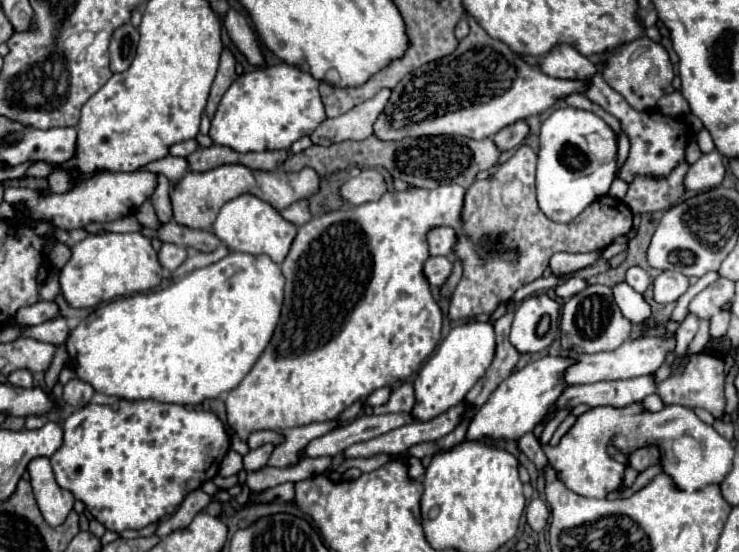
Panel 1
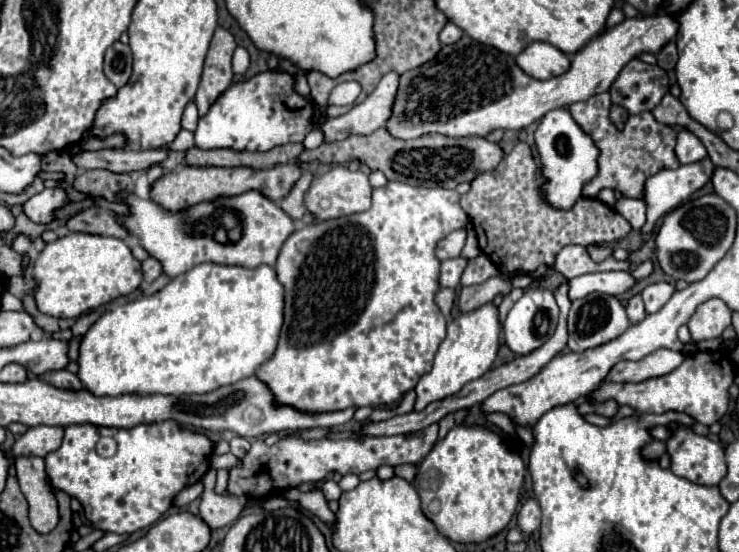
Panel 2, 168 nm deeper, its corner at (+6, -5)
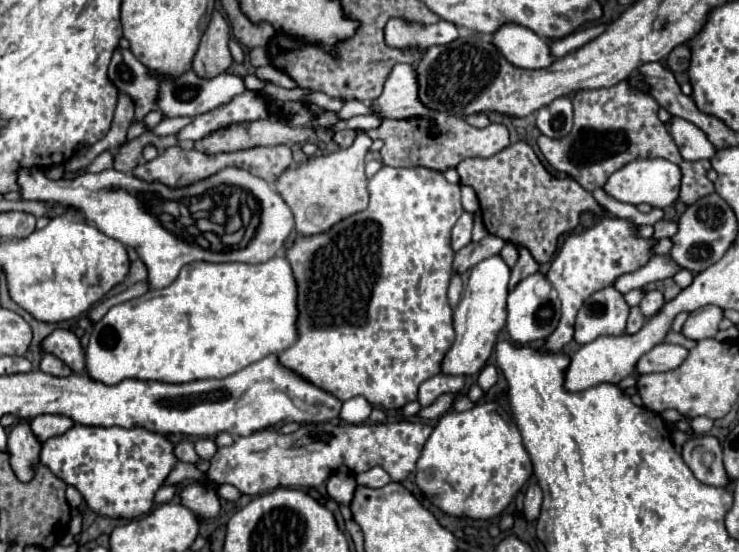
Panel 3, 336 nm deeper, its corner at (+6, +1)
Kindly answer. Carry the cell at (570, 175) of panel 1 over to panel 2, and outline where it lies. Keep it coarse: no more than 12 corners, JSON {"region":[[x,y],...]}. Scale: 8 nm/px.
{"region":[[567,108],[535,144],[547,202],[567,210],[597,174],[599,150]]}

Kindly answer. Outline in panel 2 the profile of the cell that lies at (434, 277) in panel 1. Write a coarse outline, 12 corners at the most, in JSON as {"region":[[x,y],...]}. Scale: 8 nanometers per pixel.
{"region":[[467,258],[441,262],[441,286],[457,288]]}

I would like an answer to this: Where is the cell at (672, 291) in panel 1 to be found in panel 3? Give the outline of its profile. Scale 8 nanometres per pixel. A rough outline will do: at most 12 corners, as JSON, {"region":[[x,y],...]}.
{"region":[[645,292],[639,308],[649,318],[663,306],[663,292]]}

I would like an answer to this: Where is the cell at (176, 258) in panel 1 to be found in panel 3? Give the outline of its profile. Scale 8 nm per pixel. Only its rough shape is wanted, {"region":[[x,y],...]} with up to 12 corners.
{"region":[[141,260],[131,264],[127,284],[147,280],[149,272]]}

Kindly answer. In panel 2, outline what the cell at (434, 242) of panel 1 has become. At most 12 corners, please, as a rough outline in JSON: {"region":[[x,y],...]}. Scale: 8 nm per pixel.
{"region":[[455,230],[437,244],[437,258],[457,258],[465,246],[465,230]]}

